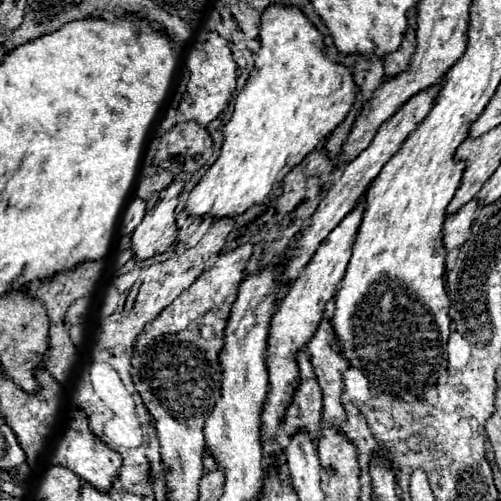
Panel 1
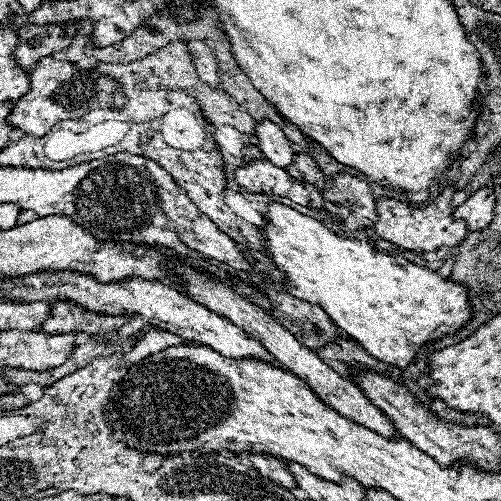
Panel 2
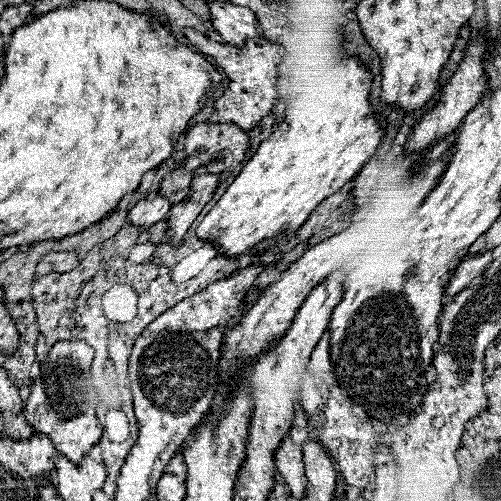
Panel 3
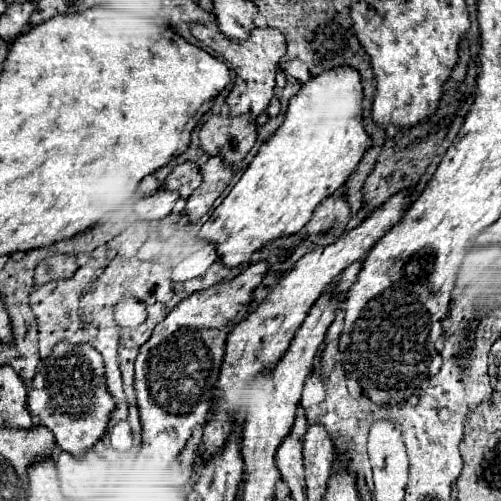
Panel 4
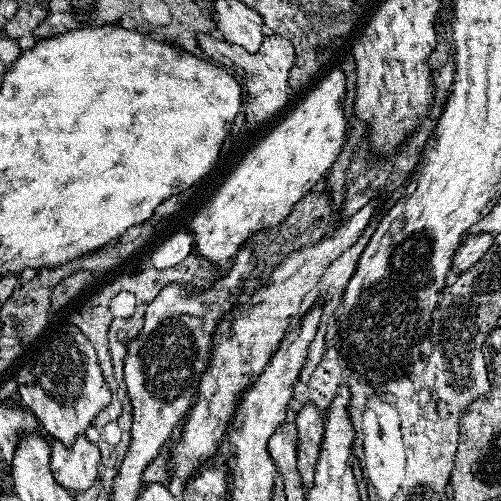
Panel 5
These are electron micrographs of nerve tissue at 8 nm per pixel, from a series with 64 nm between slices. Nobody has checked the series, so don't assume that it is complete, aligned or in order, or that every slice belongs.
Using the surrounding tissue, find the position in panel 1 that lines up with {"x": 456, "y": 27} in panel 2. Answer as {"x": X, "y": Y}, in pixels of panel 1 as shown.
{"x": 40, "y": 51}

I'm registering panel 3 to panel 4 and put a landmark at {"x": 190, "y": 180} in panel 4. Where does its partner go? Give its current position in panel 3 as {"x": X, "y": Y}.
{"x": 183, "y": 184}

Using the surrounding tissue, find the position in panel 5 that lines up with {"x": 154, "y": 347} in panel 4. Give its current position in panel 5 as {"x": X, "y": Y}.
{"x": 139, "y": 333}

